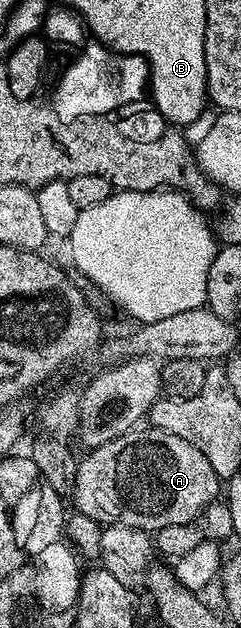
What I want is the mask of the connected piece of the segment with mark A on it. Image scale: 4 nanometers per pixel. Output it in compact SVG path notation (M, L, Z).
M133 429L124 436L101 447L93 447L88 456L76 465L76 480L70 492L70 500L79 514L90 517L101 525L120 524L136 527L140 531L155 533L170 525L186 525L194 521L211 503L217 502L222 491L222 480L210 469L210 461L182 437L174 437L165 431Z

